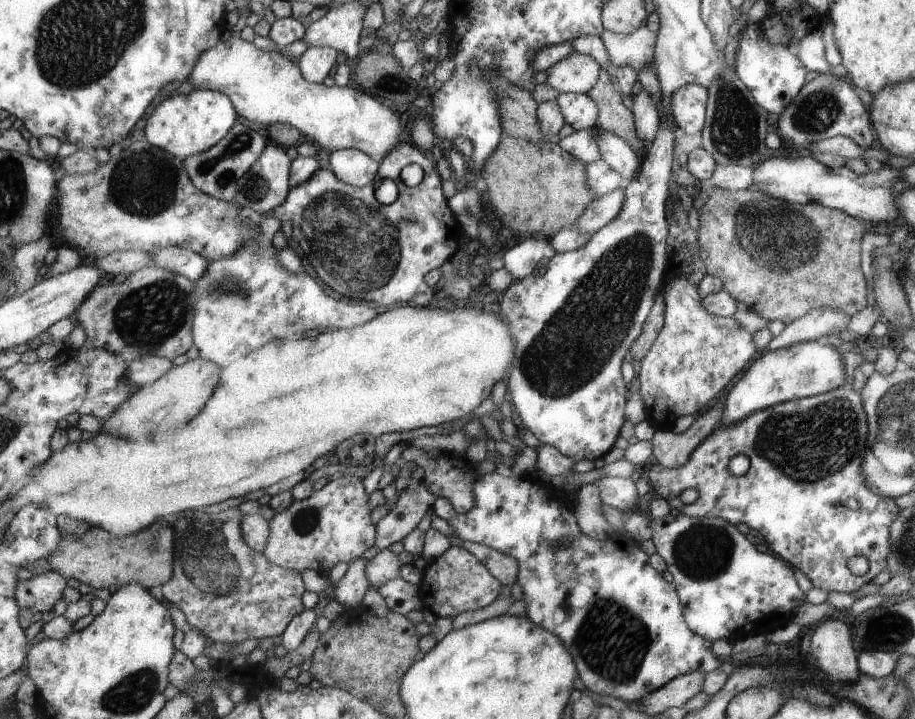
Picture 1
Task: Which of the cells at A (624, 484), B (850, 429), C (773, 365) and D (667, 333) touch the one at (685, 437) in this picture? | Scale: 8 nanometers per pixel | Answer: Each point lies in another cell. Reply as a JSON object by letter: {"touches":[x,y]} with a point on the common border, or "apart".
{"A":"apart","B":{"touches":[689,453]},"C":{"touches":[721,412]},"D":{"touches":[663,429]}}

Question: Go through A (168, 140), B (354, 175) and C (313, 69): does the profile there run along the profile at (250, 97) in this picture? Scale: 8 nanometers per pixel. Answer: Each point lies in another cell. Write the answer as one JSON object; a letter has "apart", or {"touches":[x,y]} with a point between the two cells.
{"A":{"touches":[223,94]},"B":{"touches":[359,150]},"C":{"touches":[304,77]}}

